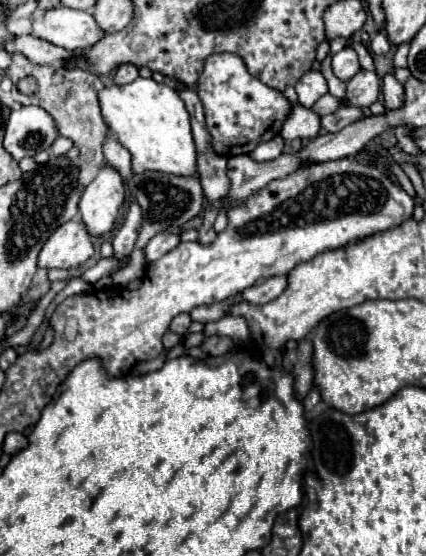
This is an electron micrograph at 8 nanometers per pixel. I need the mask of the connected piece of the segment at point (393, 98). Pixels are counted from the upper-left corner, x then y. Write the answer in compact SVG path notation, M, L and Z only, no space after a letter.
M391 74L383 76L383 98L385 98L387 110L399 110L403 106L403 100L405 100L403 84Z

